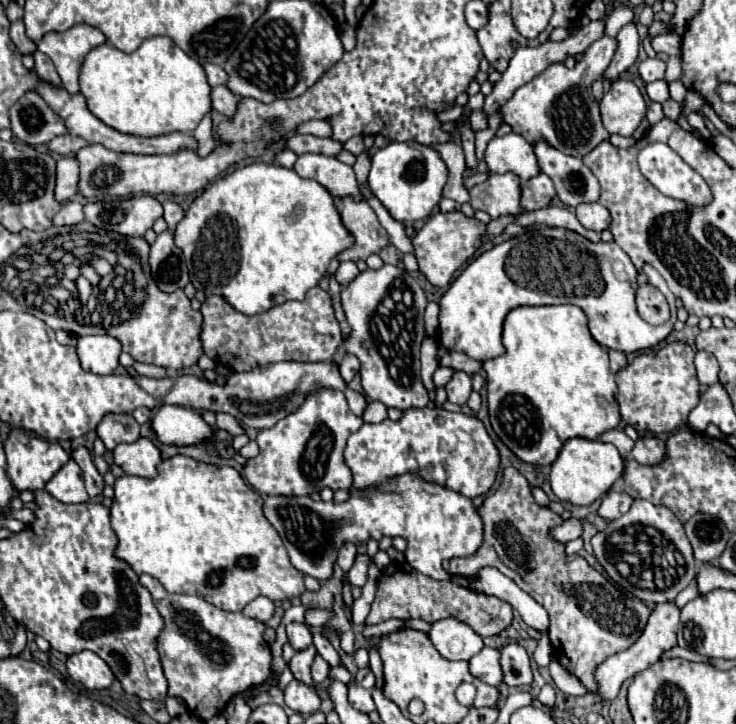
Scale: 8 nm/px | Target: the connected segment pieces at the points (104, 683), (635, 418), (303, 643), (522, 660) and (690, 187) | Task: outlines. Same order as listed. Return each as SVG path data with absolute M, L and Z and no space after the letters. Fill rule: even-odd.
M89 650L69 656L67 672L73 680L81 682L89 690L103 690L115 680L111 668Z
M667 342L657 350L639 354L631 364L621 368L615 374L615 380L617 380L617 386L619 386L617 400L619 400L619 412L621 412L619 428L623 430L625 426L633 426L639 434L645 434L645 432L667 434L667 432L675 432L681 424L685 424L689 412L699 404L699 382L697 382L697 376L695 376L693 358L695 358L695 352L689 344Z
M291 622L287 624L287 640L295 650L305 650L311 644L311 632L305 624Z
M507 644L501 648L501 666L503 666L503 682L509 686L523 686L533 682L531 662L525 648L519 644Z
M653 142L653 144L647 144L641 152L639 152L639 170L643 172L643 176L657 188L661 190L663 194L671 196L671 198L677 198L677 200L683 200L683 202L689 202L693 206L703 206L705 202L709 202L711 194L709 194L709 186L705 184L705 180L689 166L683 162L683 158L673 152L667 144L661 144L661 142Z

